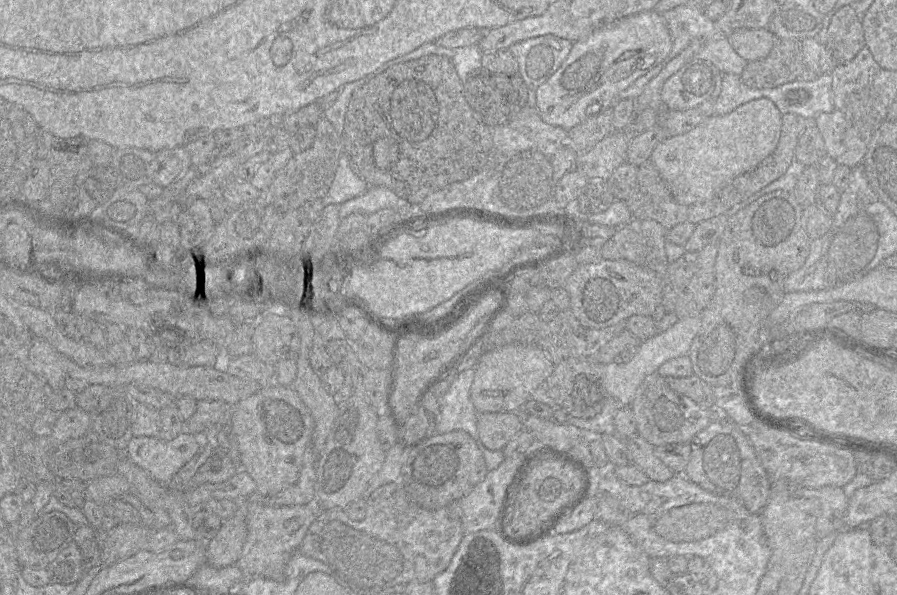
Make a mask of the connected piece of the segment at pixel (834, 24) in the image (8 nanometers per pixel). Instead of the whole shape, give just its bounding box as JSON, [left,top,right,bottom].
[825,6,865,65]

